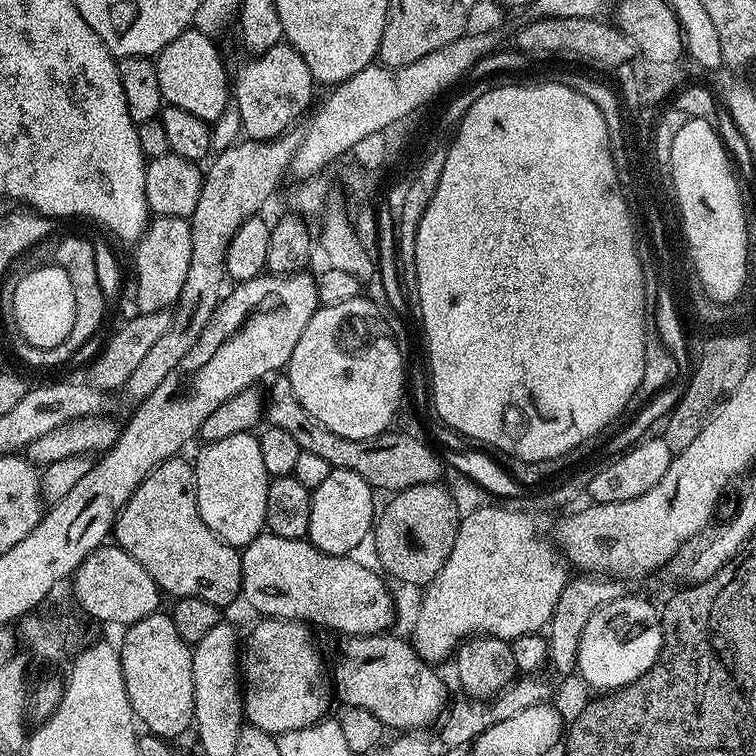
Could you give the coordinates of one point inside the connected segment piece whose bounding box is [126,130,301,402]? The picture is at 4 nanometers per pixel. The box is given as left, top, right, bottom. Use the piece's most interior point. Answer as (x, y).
(242, 178)

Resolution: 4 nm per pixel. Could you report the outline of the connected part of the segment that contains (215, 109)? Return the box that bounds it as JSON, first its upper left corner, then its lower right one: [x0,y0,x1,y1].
[155,26,230,122]

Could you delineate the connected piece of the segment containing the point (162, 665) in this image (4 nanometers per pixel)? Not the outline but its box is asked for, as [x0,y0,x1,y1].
[119,610,195,738]

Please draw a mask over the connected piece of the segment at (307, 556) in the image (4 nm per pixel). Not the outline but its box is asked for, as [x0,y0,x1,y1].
[240,534,392,638]

